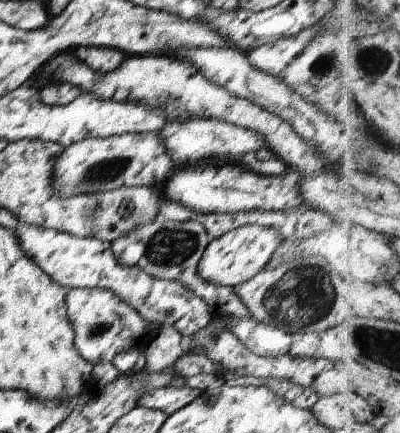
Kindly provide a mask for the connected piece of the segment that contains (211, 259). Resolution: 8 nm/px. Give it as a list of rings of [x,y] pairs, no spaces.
[[[241,225],[231,229],[205,245],[195,267],[196,275],[208,283],[234,287],[263,269],[275,248],[283,240],[283,236],[285,236],[283,232],[261,225]]]

